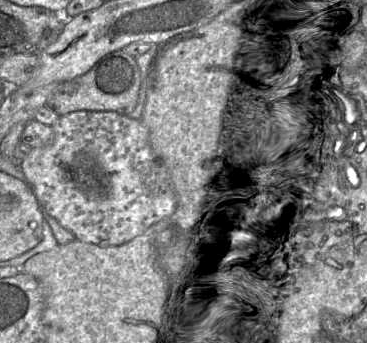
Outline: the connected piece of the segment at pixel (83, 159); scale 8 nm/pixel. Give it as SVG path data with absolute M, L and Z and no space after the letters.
M78 110L59 116L52 128L53 142L32 148L20 167L43 212L71 231L74 239L99 246L121 245L173 213L174 195L149 144L148 129L139 119L113 111Z

